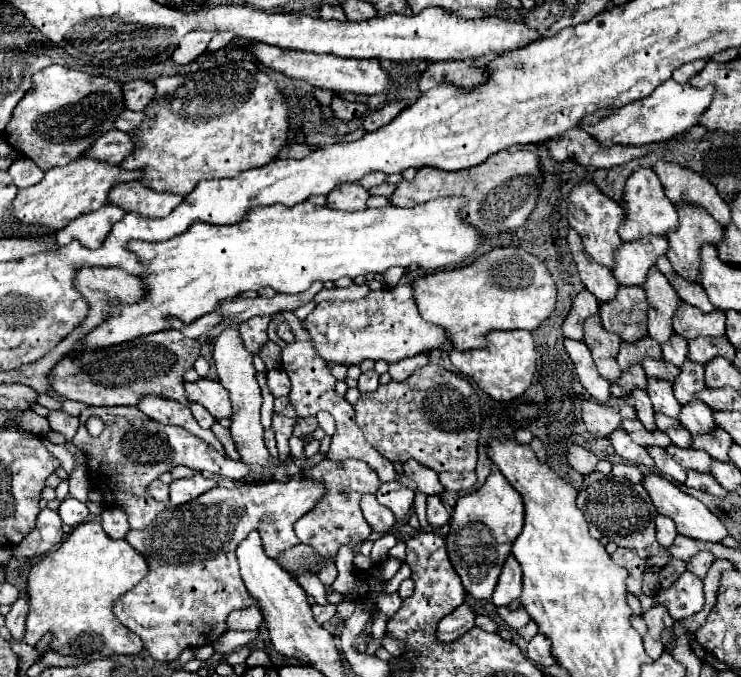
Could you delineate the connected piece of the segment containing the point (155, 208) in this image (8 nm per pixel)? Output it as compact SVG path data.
M141 180L121 182L109 192L109 202L121 206L125 212L139 212L147 218L163 218L181 204L183 196L149 190Z

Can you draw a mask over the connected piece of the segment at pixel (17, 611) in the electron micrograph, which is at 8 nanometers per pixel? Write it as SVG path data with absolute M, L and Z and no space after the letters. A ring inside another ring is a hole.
M19 596L13 604L9 614L5 616L5 626L9 628L11 636L21 640L25 634L25 620L27 620L27 612L29 612L29 602L27 596Z

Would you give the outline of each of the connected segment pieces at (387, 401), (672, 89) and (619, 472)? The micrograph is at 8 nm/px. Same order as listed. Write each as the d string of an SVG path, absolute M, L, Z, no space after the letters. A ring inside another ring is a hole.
M427 364L421 370L415 370L403 382L391 380L389 384L379 384L375 392L361 394L355 404L355 414L357 414L357 426L371 442L371 446L391 462L405 462L409 458L415 458L417 462L433 468L435 472L475 470L479 430L481 430L479 396L465 378L449 370L441 370L437 364Z
M673 78L663 82L651 96L637 100L633 104L625 104L609 114L605 120L597 122L595 126L583 126L593 138L597 138L603 146L613 144L631 144L643 146L651 142L665 142L675 136L685 134L689 128L699 124L699 116L711 106L715 88L709 84L705 88L695 88L691 84L679 84Z
M615 464L613 466L613 474L615 476L623 476L623 478L627 478L631 482L643 482L643 478L645 478L643 472L633 464Z

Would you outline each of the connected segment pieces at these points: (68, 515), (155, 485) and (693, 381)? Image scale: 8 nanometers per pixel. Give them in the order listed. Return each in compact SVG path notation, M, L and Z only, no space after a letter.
M67 498L63 500L63 504L59 506L59 516L61 520L67 524L67 526L75 526L75 524L81 524L87 520L89 516L89 510L83 502L79 500L73 500L73 498Z
M155 480L155 482L149 484L149 494L151 494L155 500L167 500L167 498L169 498L169 488L167 488L163 482Z
M687 360L681 366L681 376L673 382L673 390L675 390L675 398L681 404L691 402L701 390L705 390L705 370L701 364Z

